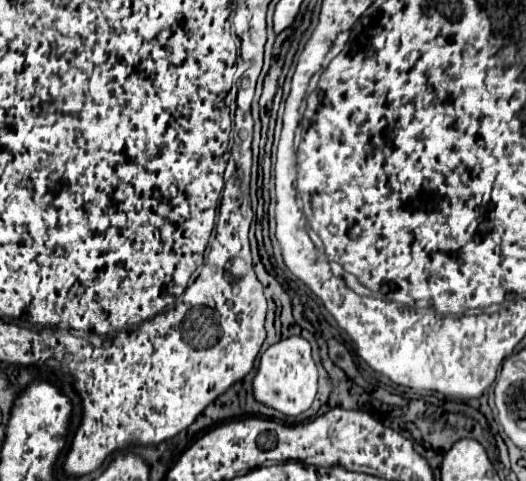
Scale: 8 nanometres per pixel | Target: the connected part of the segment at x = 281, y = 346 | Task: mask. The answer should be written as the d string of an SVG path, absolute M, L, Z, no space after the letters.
M289 337L273 343L259 361L259 371L253 377L255 401L281 411L283 415L299 415L313 405L317 393L317 369L311 357L311 345L303 337Z

